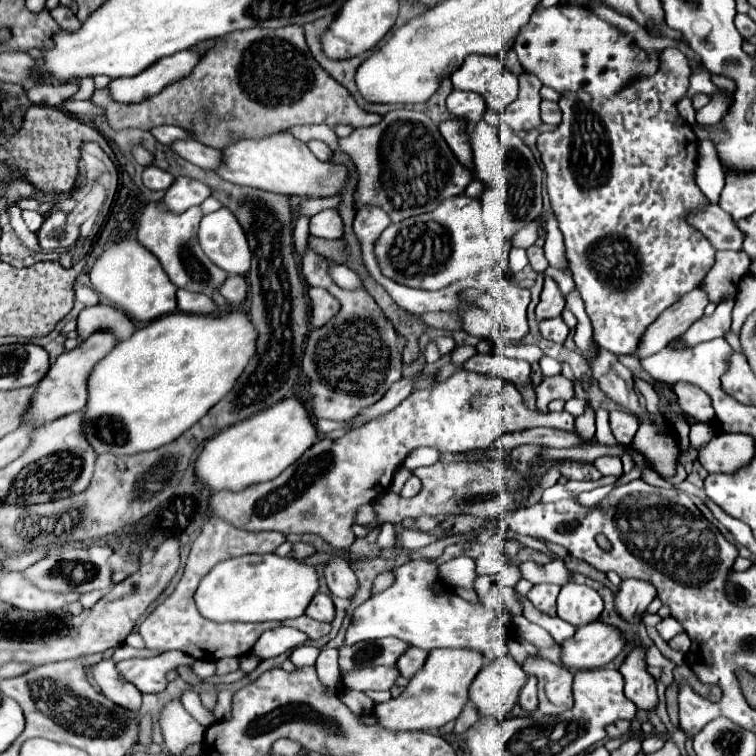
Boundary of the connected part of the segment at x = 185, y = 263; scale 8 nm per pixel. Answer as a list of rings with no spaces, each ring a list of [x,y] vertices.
[[[149,203],[139,221],[137,241],[161,261],[169,279],[177,287],[193,291],[193,293],[213,295],[225,283],[227,271],[223,271],[215,263],[211,263],[195,239],[195,231],[199,227],[201,217],[203,217],[203,213],[199,207],[191,207],[185,213],[175,215],[175,213],[167,211],[161,203]]]

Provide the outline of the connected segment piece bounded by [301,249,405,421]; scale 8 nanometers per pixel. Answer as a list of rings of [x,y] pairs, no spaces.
[[[307,249],[305,257],[302,257],[301,275],[309,287],[323,287],[327,289],[339,303],[341,309],[339,313],[325,323],[319,329],[313,329],[307,335],[305,341],[305,351],[303,351],[303,363],[301,369],[309,379],[309,407],[313,417],[323,417],[323,419],[333,419],[333,421],[347,421],[351,419],[359,409],[369,407],[371,403],[379,401],[383,393],[401,379],[403,375],[403,363],[401,363],[401,351],[405,347],[405,337],[397,333],[391,325],[391,321],[383,315],[379,305],[373,301],[373,297],[365,289],[341,289],[335,285],[329,277],[329,262],[326,258],[317,255],[315,251]]]

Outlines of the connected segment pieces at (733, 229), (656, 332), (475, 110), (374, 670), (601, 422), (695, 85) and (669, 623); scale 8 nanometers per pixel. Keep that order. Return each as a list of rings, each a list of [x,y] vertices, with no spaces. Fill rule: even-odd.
[[[709,205],[705,211],[689,215],[689,223],[697,227],[715,249],[741,251],[745,233],[737,227],[731,215],[727,215],[719,205]]]
[[[693,289],[691,293],[683,295],[677,303],[673,303],[669,309],[665,309],[641,335],[639,345],[635,349],[637,359],[645,359],[663,347],[667,347],[669,341],[683,335],[697,319],[703,317],[703,309],[707,305],[707,295],[703,291]]]
[[[453,89],[451,95],[447,97],[447,109],[457,119],[463,119],[463,121],[479,121],[479,119],[483,119],[483,115],[487,111],[487,105],[481,99],[481,95],[477,95],[477,93]]]
[[[365,667],[341,673],[341,683],[351,691],[387,691],[397,677],[399,671],[395,667]]]
[[[595,411],[597,415],[597,433],[595,433],[595,439],[603,445],[609,445],[609,447],[619,447],[617,439],[611,435],[611,429],[607,425],[607,411]]]
[[[701,69],[699,73],[693,73],[691,75],[691,81],[689,81],[691,85],[689,85],[689,97],[693,97],[695,93],[707,93],[707,95],[713,95],[717,89],[715,89],[715,85],[711,83],[711,79],[709,79],[709,71],[707,69]]]
[[[671,616],[664,618],[661,623],[656,626],[656,629],[665,641],[669,641],[669,639],[678,633],[684,632],[679,622]]]

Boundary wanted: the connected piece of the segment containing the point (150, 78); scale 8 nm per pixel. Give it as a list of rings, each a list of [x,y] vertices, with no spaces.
[[[179,51],[171,57],[163,57],[159,59],[157,63],[153,63],[151,67],[147,67],[145,71],[141,71],[139,75],[135,77],[119,77],[119,79],[113,79],[109,83],[109,95],[119,101],[119,103],[137,103],[137,101],[143,101],[155,93],[159,93],[167,83],[173,83],[175,79],[181,79],[183,75],[189,75],[191,69],[195,67],[195,63],[201,59],[201,55],[191,55],[191,51]]]

